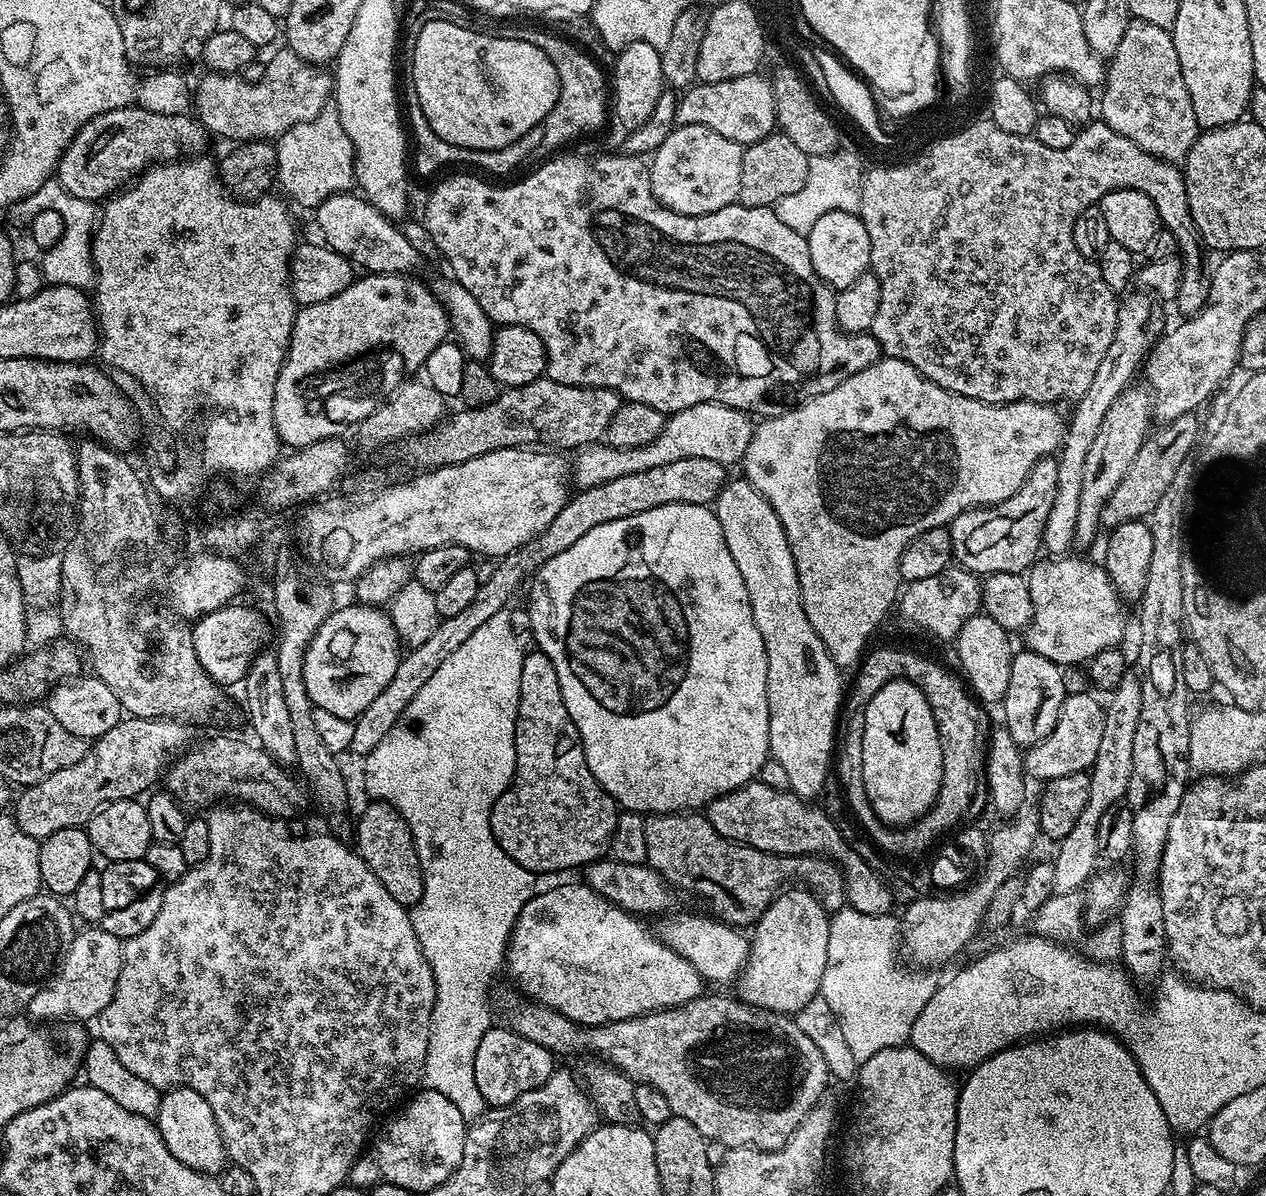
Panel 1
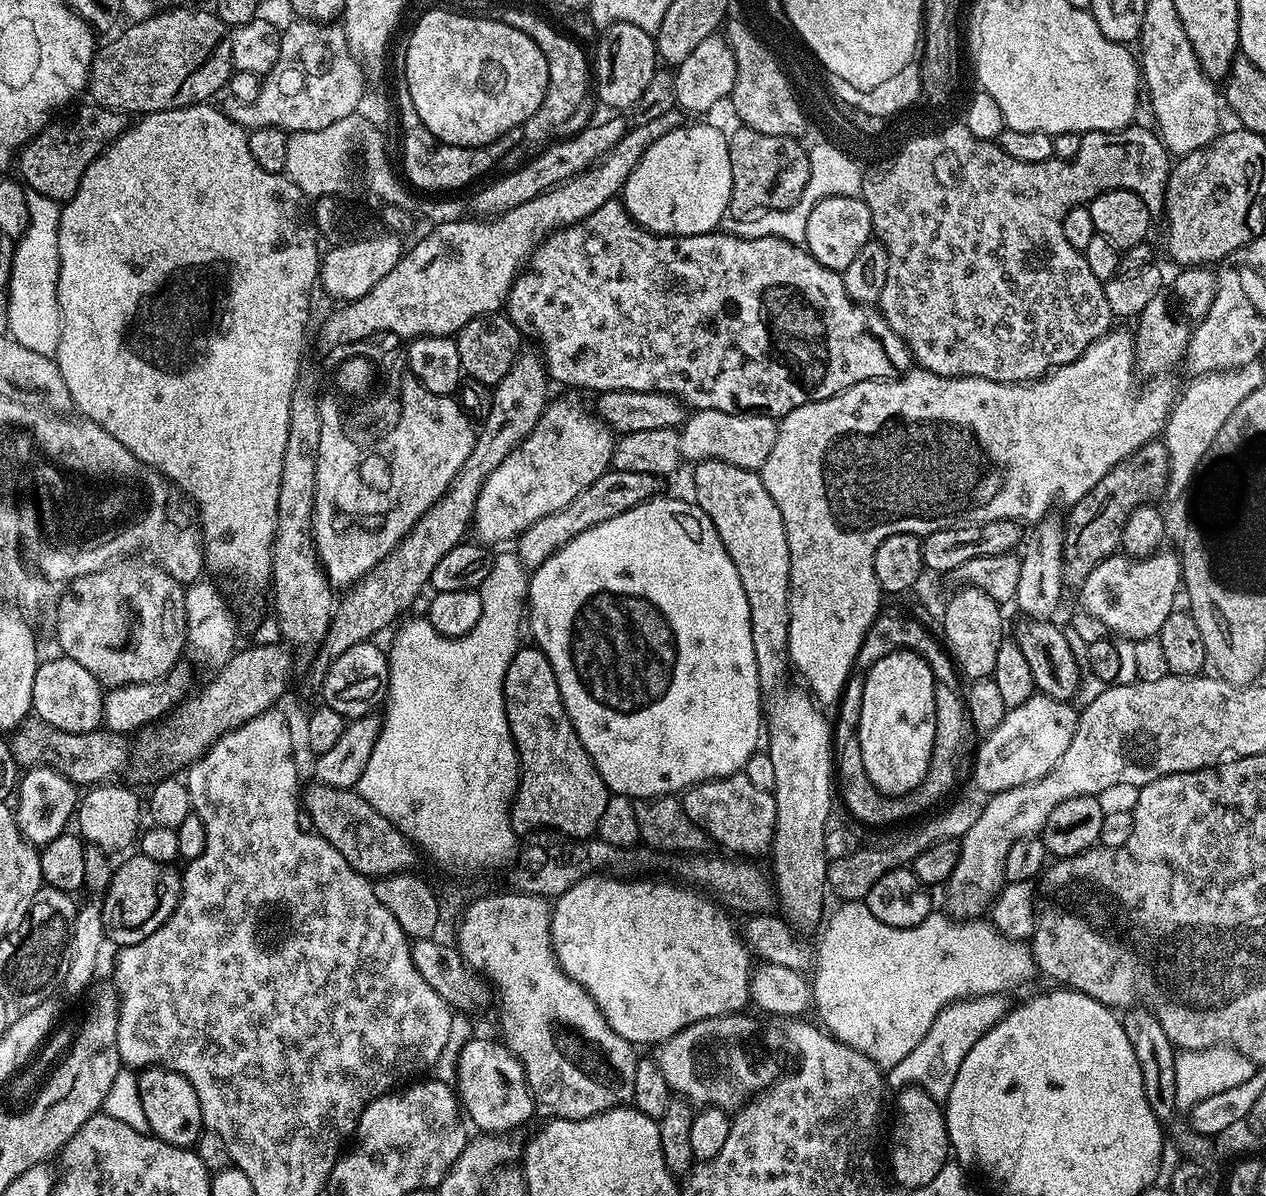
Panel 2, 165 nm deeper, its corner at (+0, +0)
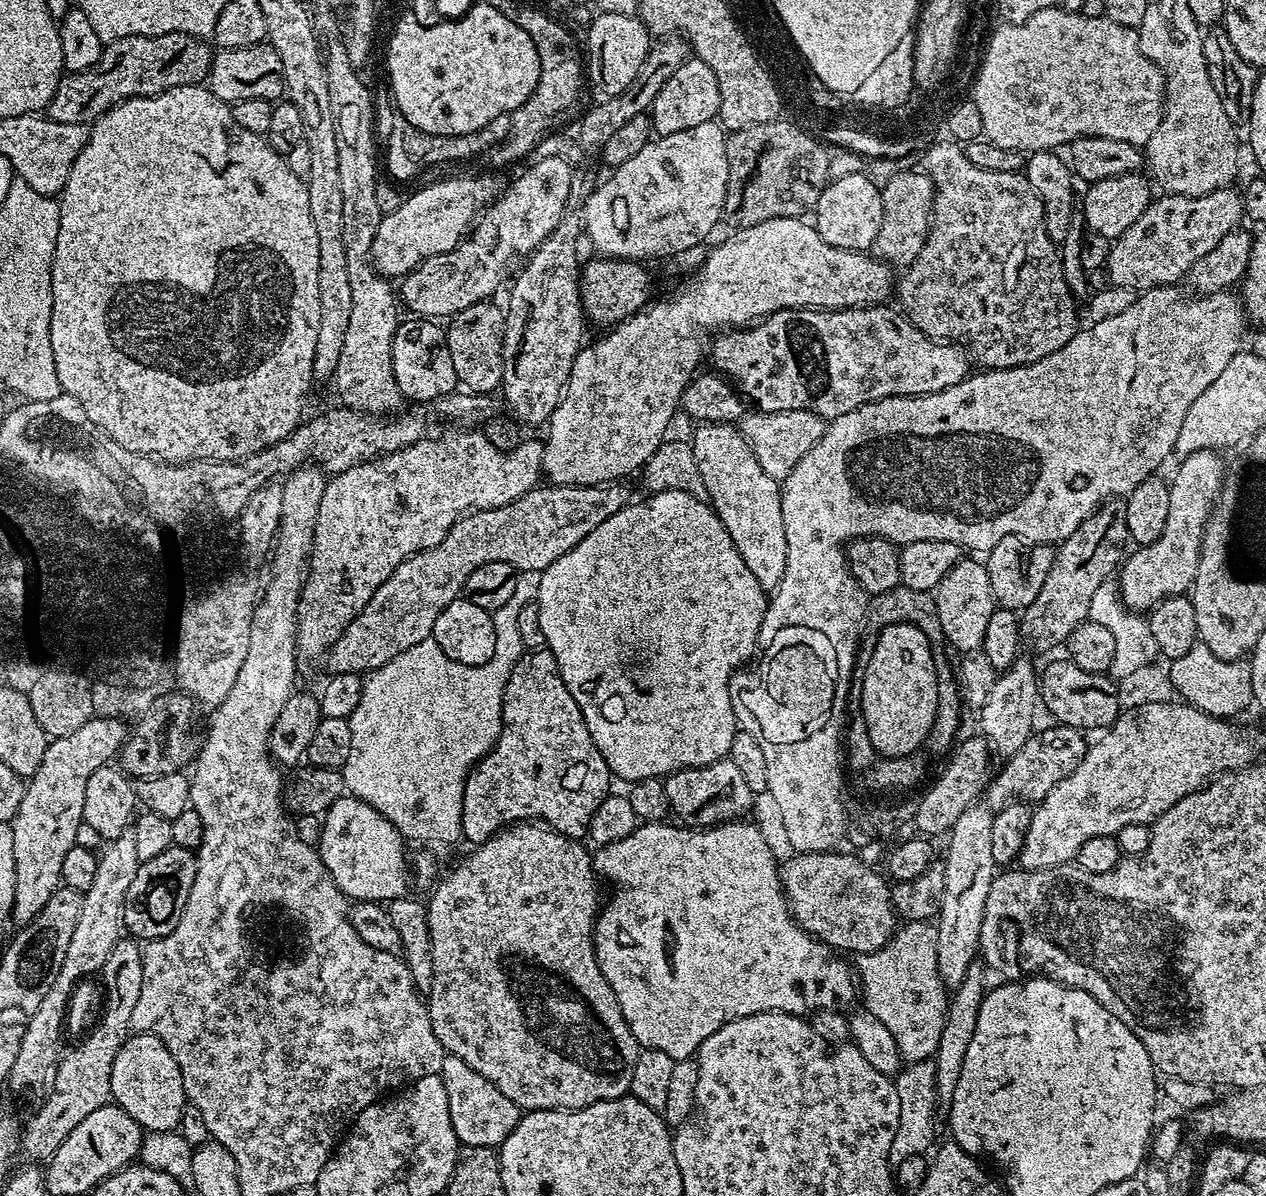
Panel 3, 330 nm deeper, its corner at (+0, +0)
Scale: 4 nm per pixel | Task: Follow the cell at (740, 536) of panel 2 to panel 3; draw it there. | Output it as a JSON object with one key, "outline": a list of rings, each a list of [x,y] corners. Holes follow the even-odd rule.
{"outline":[[[735,423],[700,424],[697,429],[690,443],[698,474],[702,474],[702,486],[706,486],[707,503],[726,526],[726,534],[730,534],[730,542],[742,554],[750,574],[764,589],[774,590],[782,582],[782,574],[786,574],[786,526],[782,526],[780,484],[762,470]]]}

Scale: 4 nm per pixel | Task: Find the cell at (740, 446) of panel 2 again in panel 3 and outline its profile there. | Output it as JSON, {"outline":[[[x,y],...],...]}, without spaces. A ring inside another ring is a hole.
{"outline":[[[759,410],[745,411],[738,421],[738,427],[747,440],[750,450],[758,458],[762,470],[770,474],[777,482],[783,482],[802,462],[802,458],[822,438],[826,421],[822,416],[816,416],[806,410],[782,410],[781,412],[761,412]]]}

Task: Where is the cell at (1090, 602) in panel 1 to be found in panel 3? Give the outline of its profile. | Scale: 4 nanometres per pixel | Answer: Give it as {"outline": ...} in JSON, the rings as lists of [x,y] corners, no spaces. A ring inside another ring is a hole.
{"outline":[[[1198,450],[1179,461],[1180,469],[1168,486],[1170,514],[1166,517],[1166,530],[1152,544],[1137,547],[1136,553],[1121,563],[1118,591],[1124,605],[1132,611],[1147,613],[1166,598],[1185,595],[1195,585],[1204,530],[1209,527],[1214,502],[1224,484],[1226,463],[1220,456],[1223,455],[1216,450]]]}

